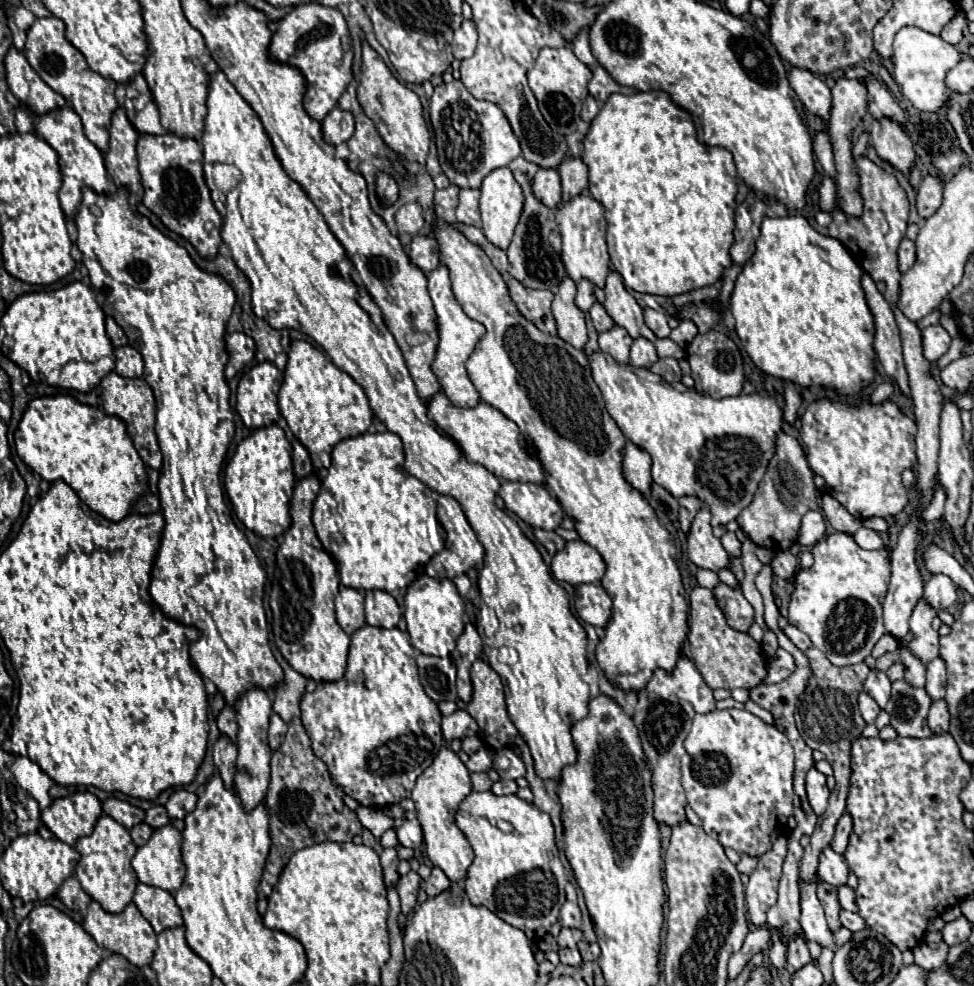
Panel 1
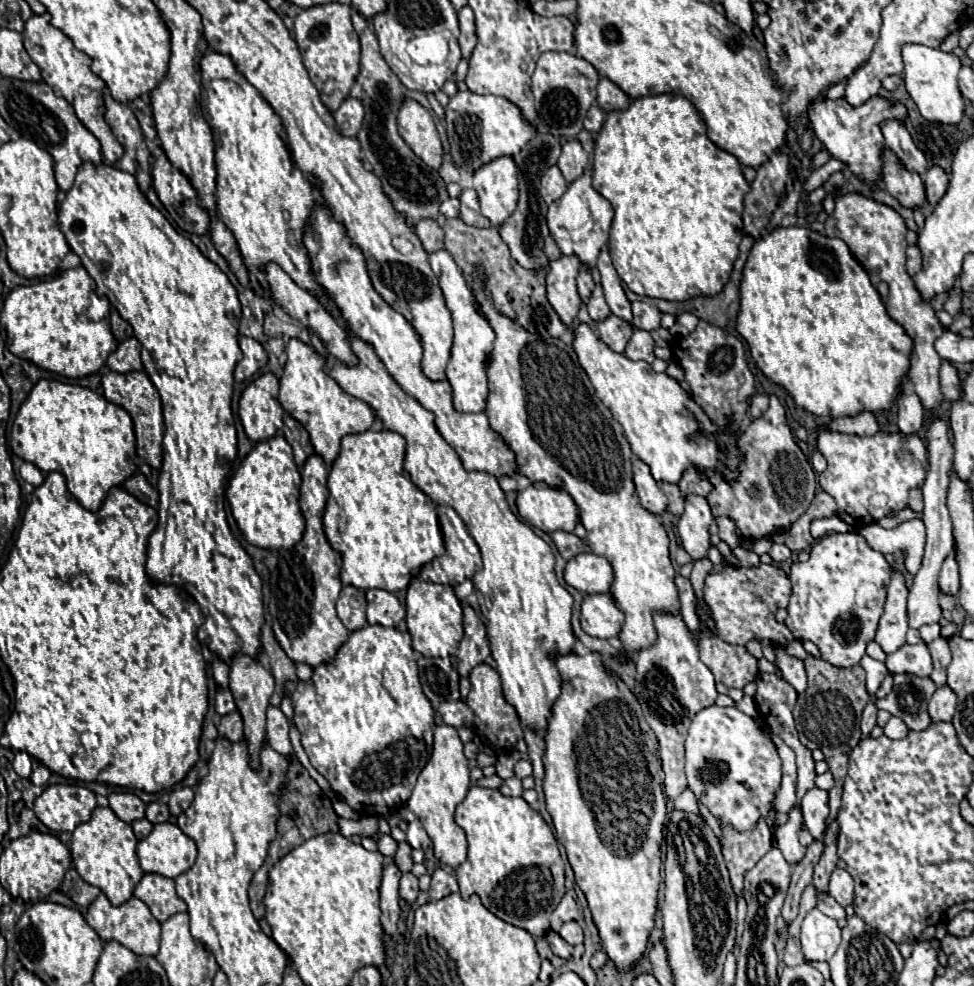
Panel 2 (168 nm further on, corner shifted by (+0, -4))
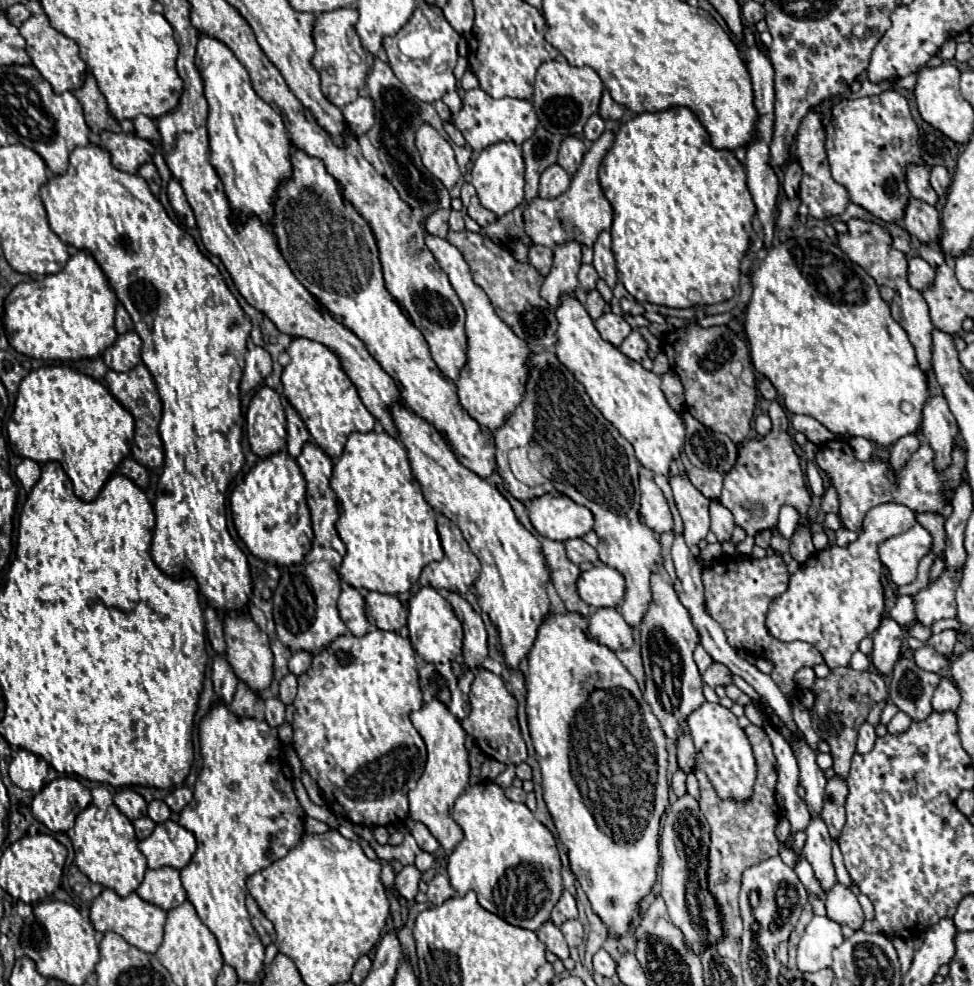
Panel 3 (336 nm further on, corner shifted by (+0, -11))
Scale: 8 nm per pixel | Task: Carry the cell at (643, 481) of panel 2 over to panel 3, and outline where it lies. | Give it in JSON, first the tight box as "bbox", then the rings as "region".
{"bbox":[640,475,674,533],"region":[[[640,475],[640,493],[642,493],[640,513],[644,517],[644,523],[656,533],[672,531],[674,525],[672,525],[670,507],[650,475]]]}

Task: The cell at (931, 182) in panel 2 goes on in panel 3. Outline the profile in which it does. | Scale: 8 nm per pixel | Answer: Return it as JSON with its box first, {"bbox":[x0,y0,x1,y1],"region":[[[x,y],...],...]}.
{"bbox":[930,165,950,209],"region":[[[942,165],[932,167],[932,169],[930,169],[930,183],[932,183],[932,187],[936,189],[936,193],[940,195],[940,205],[938,205],[938,209],[940,209],[940,207],[942,207],[942,201],[944,201],[944,197],[946,197],[946,191],[948,191],[948,187],[950,187],[950,173],[948,173],[948,169],[942,167]]]}

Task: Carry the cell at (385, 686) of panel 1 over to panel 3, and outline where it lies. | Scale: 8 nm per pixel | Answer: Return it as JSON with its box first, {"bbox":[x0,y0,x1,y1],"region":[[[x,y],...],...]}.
{"bbox":[292,629,426,827],"region":[[[372,629],[364,637],[346,633],[324,647],[324,651],[312,659],[310,671],[298,677],[292,745],[304,769],[322,789],[326,805],[338,817],[366,827],[398,825],[408,819],[408,791],[416,787],[426,763],[426,745],[408,715],[420,709],[422,703],[414,649],[408,639],[394,631]]]}

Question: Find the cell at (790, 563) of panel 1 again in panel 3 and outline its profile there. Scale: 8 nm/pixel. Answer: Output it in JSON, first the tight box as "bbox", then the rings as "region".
{"bbox":[772,529,790,553],"region":[[[774,529],[774,531],[772,531],[772,549],[774,549],[776,553],[786,553],[786,551],[788,551],[788,545],[790,545],[790,539],[782,537],[782,535],[778,533],[778,529]]]}

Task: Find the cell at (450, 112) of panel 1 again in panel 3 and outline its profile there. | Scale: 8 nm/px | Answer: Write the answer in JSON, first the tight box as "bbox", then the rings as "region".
{"bbox":[452,89,538,153],"region":[[[472,89],[466,91],[462,99],[462,109],[458,113],[452,113],[452,123],[456,129],[460,129],[460,133],[464,135],[466,143],[474,149],[474,153],[480,153],[484,147],[498,141],[514,141],[522,145],[526,139],[534,135],[538,119],[532,101],[528,99],[512,99],[512,97],[492,99],[482,89]]]}

